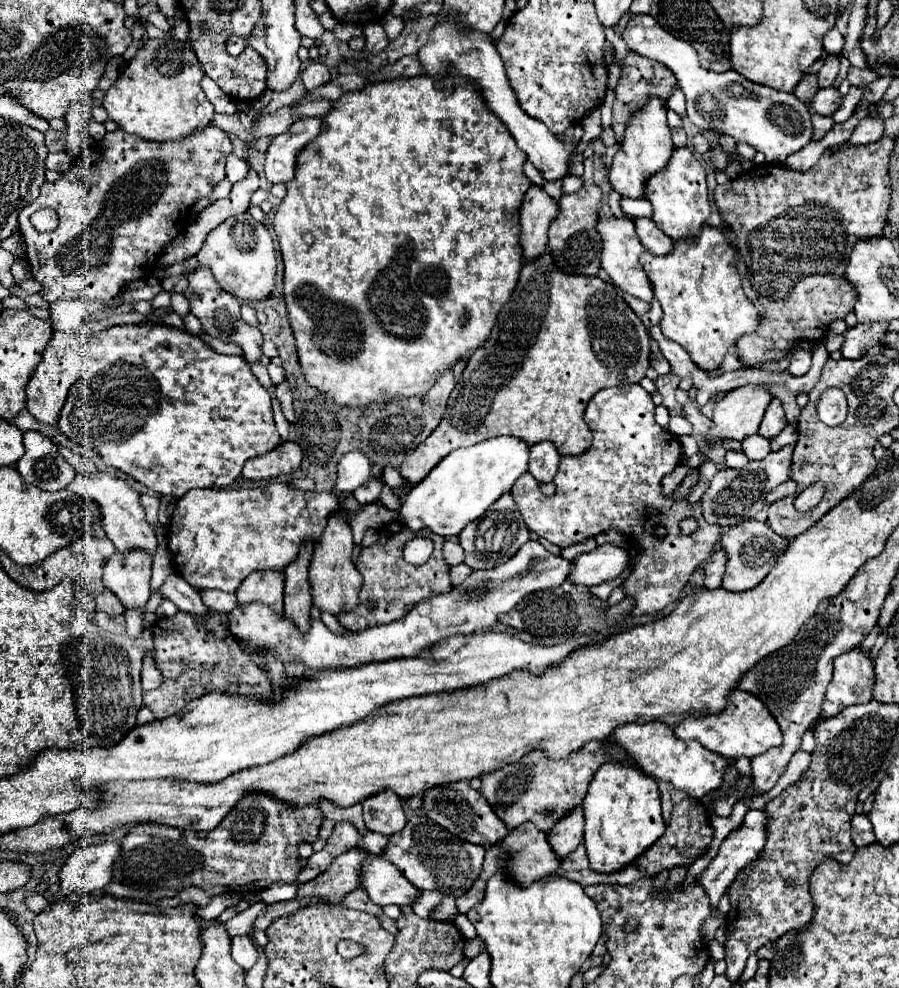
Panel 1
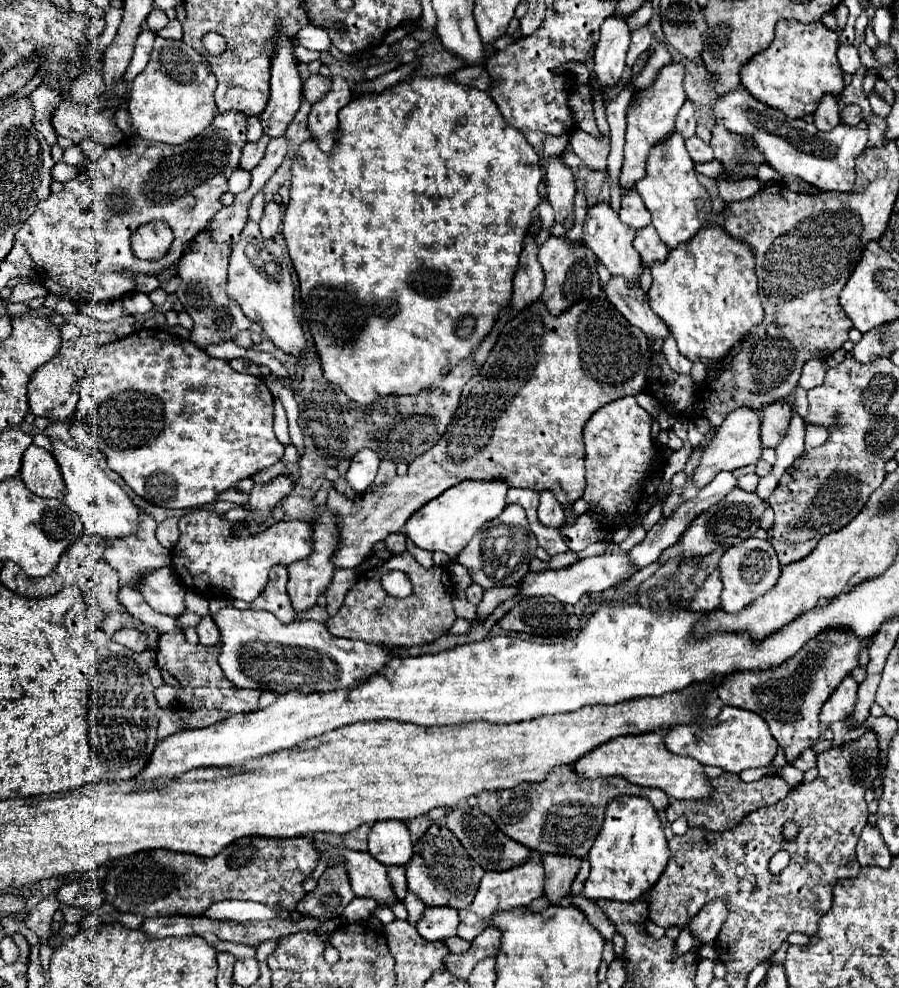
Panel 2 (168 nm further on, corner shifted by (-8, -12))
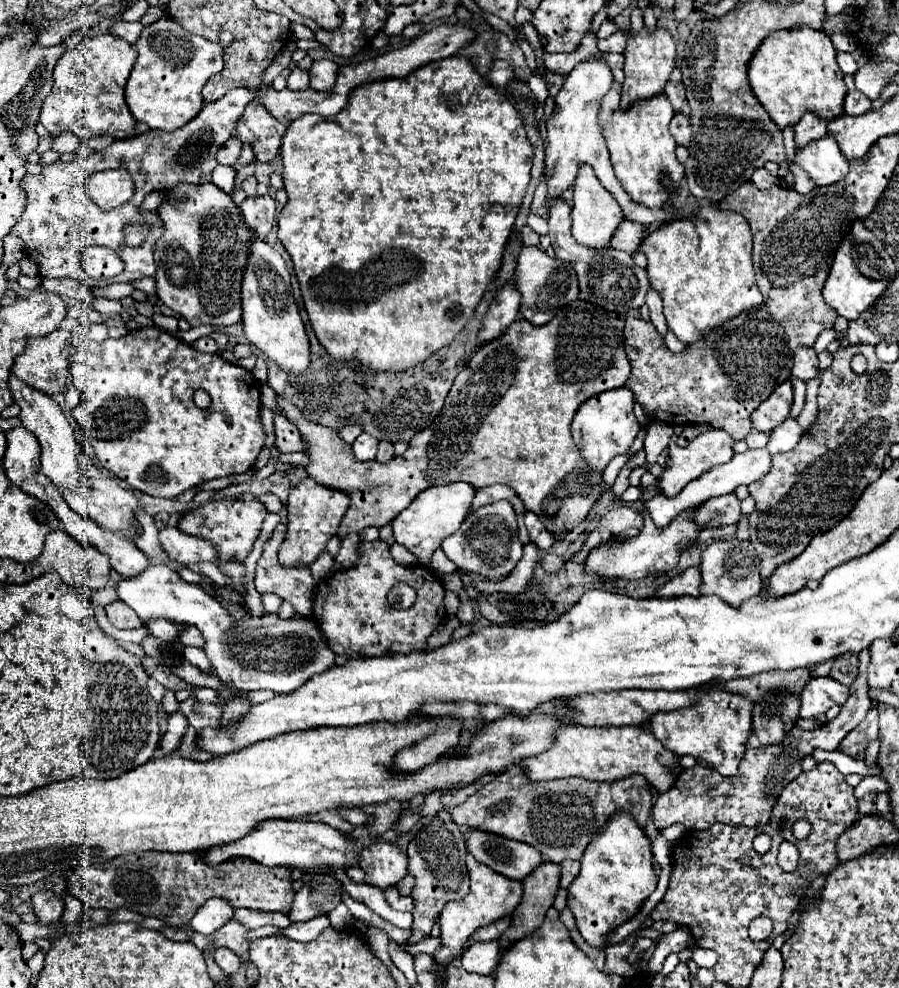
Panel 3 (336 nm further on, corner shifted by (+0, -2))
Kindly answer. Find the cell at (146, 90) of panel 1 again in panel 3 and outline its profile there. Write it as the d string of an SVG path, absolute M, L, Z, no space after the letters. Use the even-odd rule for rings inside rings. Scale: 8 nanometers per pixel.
M163 17L161 21L147 25L143 29L135 47L137 47L137 61L133 65L133 71L125 87L125 99L127 99L129 111L133 113L133 117L137 121L143 121L151 129L161 129L161 131L175 131L183 127L185 123L189 123L193 117L197 117L197 113L203 107L203 97L201 97L203 85L207 83L211 75L215 75L223 67L221 45L211 43L199 35L191 35L181 25L177 25L177 21Z

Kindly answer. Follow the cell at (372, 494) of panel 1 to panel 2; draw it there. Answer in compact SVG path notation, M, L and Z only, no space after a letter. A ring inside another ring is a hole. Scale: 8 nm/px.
M381 461L381 467L379 467L379 473L375 477L375 485L381 485L385 483L387 479L391 479L395 475L395 463L393 461Z

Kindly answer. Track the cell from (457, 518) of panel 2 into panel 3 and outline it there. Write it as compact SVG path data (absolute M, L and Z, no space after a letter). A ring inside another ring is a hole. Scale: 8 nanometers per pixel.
M463 481L433 487L433 489L427 489L427 491L419 493L413 499L413 503L407 509L403 509L391 521L395 541L401 543L403 547L407 547L409 551L413 551L419 557L421 565L429 565L431 553L443 543L445 537L453 535L459 529L461 521L467 517L475 493L477 493L477 489L471 487L469 483L463 483Z

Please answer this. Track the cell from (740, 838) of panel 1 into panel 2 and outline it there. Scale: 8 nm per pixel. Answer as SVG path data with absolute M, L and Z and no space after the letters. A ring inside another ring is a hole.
M715 899L709 905L705 905L697 917L691 919L689 931L699 943L711 943L711 941L715 941L725 917L727 917L725 901Z

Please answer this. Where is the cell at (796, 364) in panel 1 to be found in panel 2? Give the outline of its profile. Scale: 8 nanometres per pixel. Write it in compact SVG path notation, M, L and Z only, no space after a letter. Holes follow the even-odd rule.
M811 359L805 363L801 379L799 379L799 387L803 389L813 389L817 385L821 385L825 381L825 373L827 373L827 365L821 359Z

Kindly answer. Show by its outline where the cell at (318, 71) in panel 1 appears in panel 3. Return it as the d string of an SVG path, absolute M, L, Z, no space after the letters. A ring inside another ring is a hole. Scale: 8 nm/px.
M295 67L291 71L291 75L287 77L287 89L297 91L297 89L305 89L305 87L309 87L309 71Z

